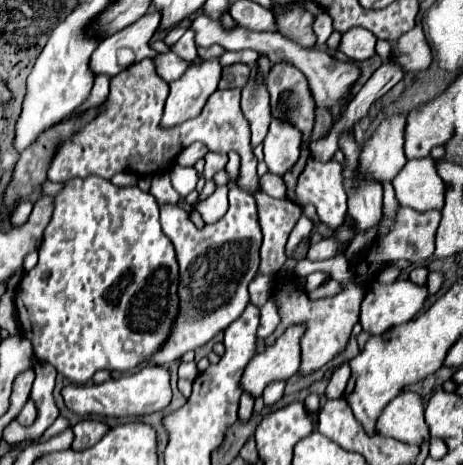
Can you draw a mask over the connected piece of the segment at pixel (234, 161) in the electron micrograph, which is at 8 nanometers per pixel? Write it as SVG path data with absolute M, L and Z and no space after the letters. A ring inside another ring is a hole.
M236 152L228 153L228 162L225 166L225 170L228 174L228 179L236 179L239 173L240 157Z

